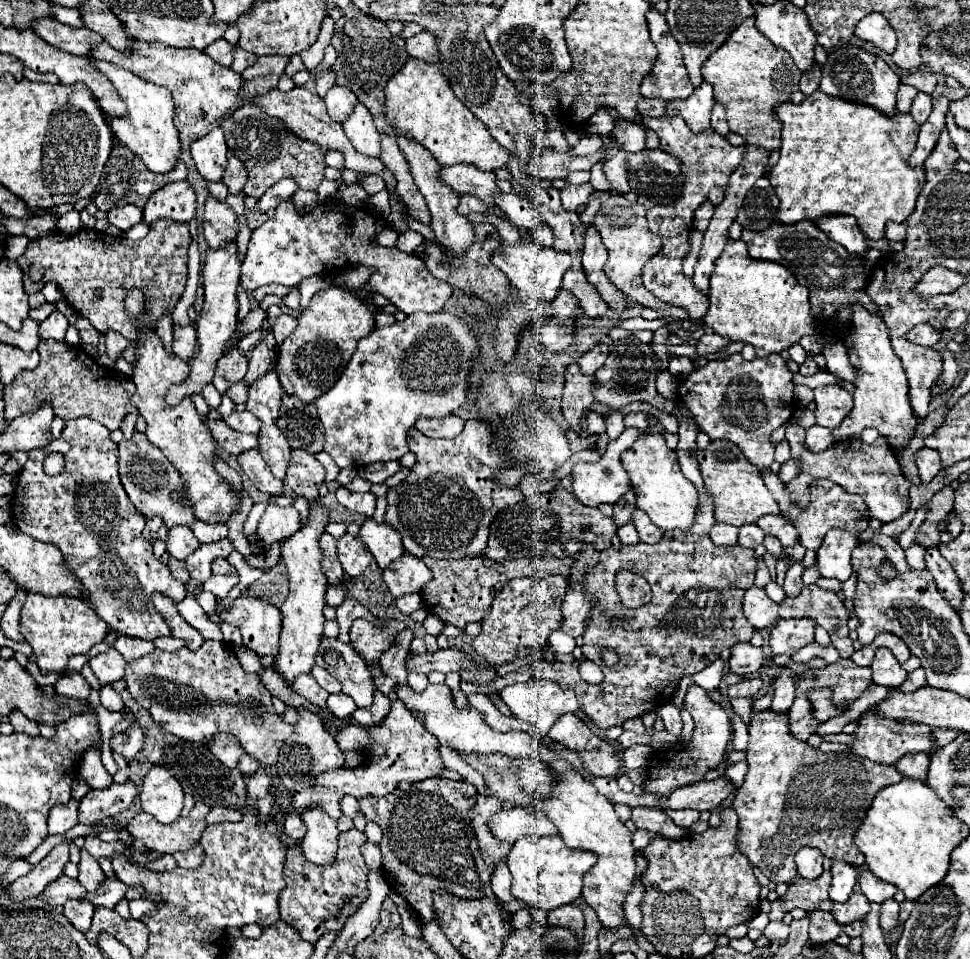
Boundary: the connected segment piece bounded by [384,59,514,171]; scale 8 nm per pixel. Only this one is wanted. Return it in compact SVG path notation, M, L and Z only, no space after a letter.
M410 59L386 85L386 113L394 119L398 133L408 133L414 141L424 145L440 165L470 163L484 171L508 167L514 157L508 149L500 147L490 135L488 127L472 115L472 111L454 97L450 81L440 65L430 65L420 59Z

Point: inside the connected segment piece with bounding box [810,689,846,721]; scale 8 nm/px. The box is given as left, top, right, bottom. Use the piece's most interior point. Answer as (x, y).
(820, 699)

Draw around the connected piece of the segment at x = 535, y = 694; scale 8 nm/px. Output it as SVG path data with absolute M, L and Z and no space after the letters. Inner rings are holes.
M528 679L524 683L512 683L512 685L506 685L502 691L500 691L500 699L510 707L510 711L534 725L540 729L540 737L546 737L550 727L554 725L554 721L558 717L562 717L564 713L576 713L580 709L580 703L576 699L576 693L568 687L562 687L562 685L556 685L554 681L548 681L548 679Z

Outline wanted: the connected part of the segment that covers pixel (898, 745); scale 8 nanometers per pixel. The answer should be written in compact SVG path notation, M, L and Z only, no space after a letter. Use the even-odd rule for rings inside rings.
M864 713L860 717L860 725L856 729L856 741L850 745L858 755L876 761L876 763L884 763L884 765L894 765L898 759L902 759L908 753L930 753L932 745L936 743L934 735L932 735L932 727L924 725L924 723L912 723L912 721L894 721L894 719L886 719L880 717L876 713ZM896 733L896 735L890 735Z

